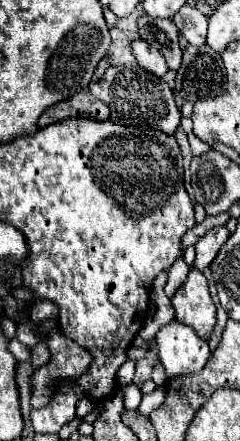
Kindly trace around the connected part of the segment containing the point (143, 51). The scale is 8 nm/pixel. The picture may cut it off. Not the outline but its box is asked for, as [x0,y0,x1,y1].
[130,38,168,78]

